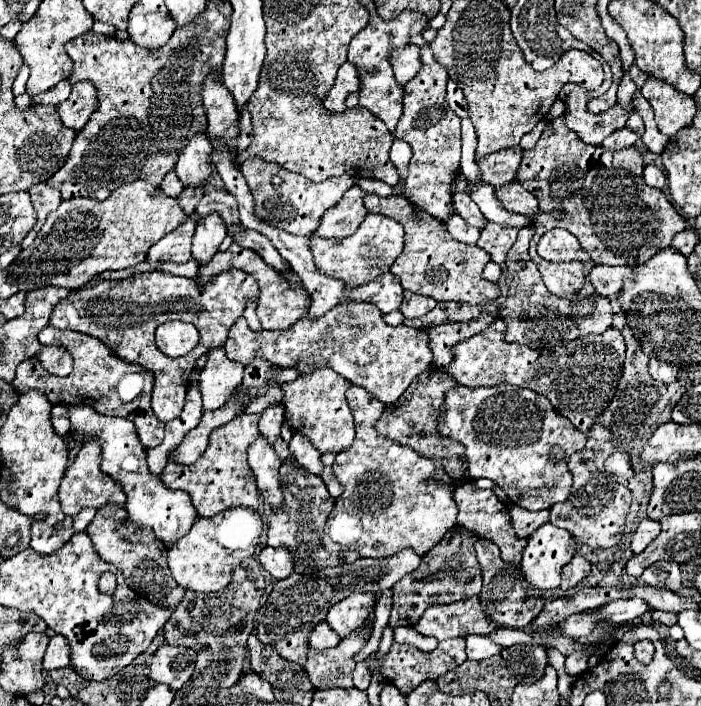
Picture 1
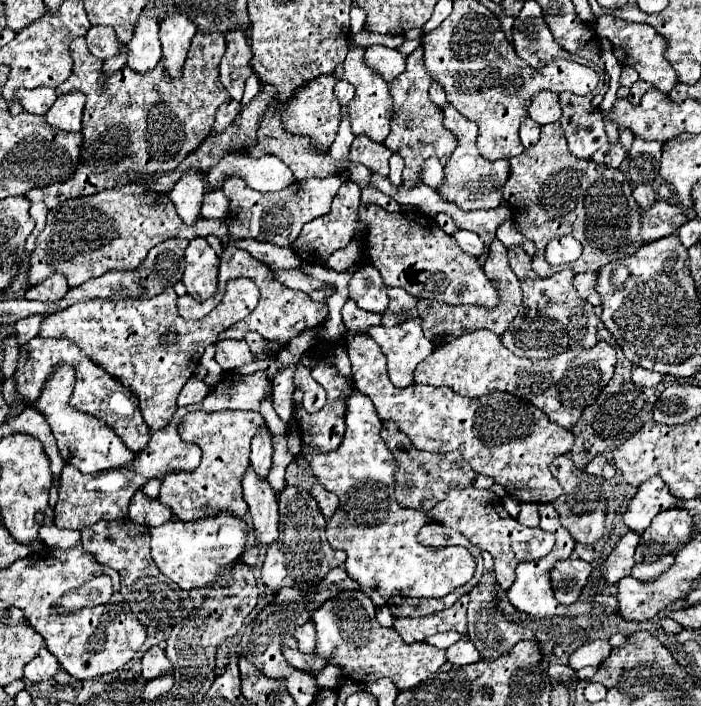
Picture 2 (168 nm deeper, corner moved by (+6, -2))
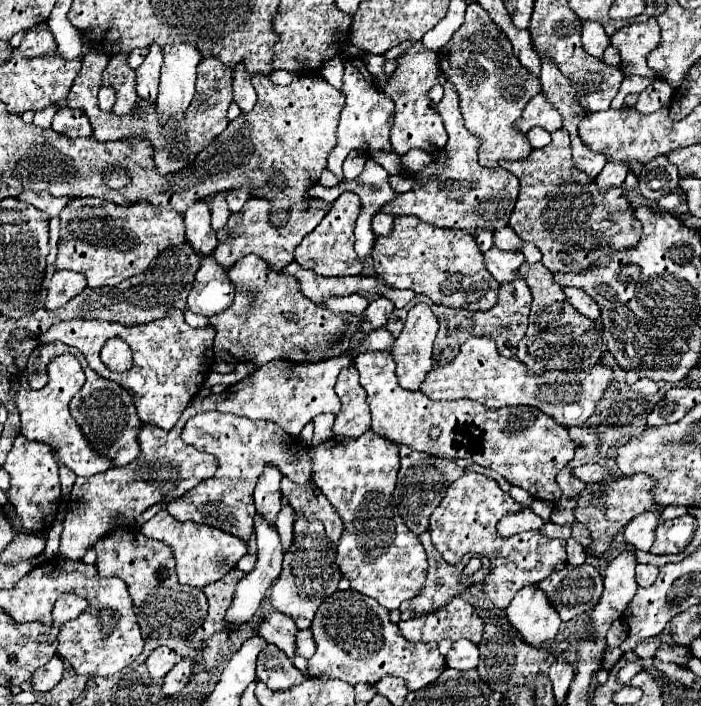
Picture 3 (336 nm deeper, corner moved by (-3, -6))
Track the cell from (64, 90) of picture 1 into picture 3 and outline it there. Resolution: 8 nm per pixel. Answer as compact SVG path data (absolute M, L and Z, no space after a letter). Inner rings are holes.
M46 107L46 109L42 109L42 111L36 111L32 123L34 123L36 127L44 127L44 129L46 129L46 127L50 127L54 113L56 113L56 107Z

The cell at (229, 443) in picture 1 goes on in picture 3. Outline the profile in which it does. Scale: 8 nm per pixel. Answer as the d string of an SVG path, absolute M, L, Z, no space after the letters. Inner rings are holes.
M206 411L188 419L182 429L182 439L198 451L216 455L220 465L212 479L196 485L190 493L186 493L186 497L168 503L168 513L178 521L212 525L242 541L248 541L254 531L256 515L252 493L266 465L270 465L272 461L282 461L282 475L296 485L306 485L312 481L312 457L308 453L308 445L302 443L300 437L284 433L272 421L252 421L232 413Z

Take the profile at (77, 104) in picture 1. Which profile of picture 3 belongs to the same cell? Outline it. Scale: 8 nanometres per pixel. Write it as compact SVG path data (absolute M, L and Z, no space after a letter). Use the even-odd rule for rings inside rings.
M60 107L56 111L54 121L52 121L52 129L60 135L70 137L70 139L92 135L92 127L90 127L86 113L78 111L78 109L70 109L70 107Z

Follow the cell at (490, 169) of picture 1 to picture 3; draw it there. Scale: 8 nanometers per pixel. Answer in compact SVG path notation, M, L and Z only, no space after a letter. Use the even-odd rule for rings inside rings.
M438 71L438 83L444 87L444 97L436 105L438 113L444 119L444 127L448 131L448 143L444 147L446 159L428 163L422 171L410 175L416 183L410 191L396 195L392 201L384 203L380 211L400 217L400 215L416 215L424 223L438 225L442 229L484 229L494 231L508 225L510 213L514 209L518 197L518 177L502 167L484 169L478 165L478 139L470 135L464 127L462 113L460 113L460 99L456 87Z

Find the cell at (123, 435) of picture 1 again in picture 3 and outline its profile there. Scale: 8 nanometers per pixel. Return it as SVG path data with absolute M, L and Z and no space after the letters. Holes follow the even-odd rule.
M58 355L48 363L48 383L44 389L38 391L30 391L24 375L20 379L20 389L16 395L16 405L20 411L20 419L22 419L22 435L30 441L42 441L46 445L50 445L58 455L60 461L72 469L76 475L96 475L96 473L104 473L106 469L114 467L110 459L102 457L102 455L94 455L94 449L90 451L90 445L84 437L84 433L78 429L78 425L74 423L68 403L70 397L74 397L74 393L78 393L78 389L82 389L84 385L84 371L80 367L80 363L76 361L74 355Z

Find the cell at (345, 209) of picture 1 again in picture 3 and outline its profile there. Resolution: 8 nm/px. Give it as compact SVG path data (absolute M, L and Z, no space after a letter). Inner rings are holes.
M344 191L330 207L330 213L326 213L324 221L314 229L314 233L306 235L302 243L294 249L294 261L304 267L312 269L318 275L362 275L362 263L358 261L358 255L354 251L354 225L360 213L360 199L352 191Z

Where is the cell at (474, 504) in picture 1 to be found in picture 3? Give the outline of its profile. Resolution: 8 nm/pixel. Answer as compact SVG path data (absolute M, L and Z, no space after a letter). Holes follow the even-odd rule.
M466 473L448 487L446 497L430 515L428 533L432 535L432 543L450 565L458 565L468 553L490 559L490 573L482 583L482 593L496 609L506 609L522 587L534 585L546 579L550 573L566 567L564 539L550 539L540 531L520 533L510 539L500 539L496 535L496 523L502 517L522 509L524 505L516 503L508 493L504 493L494 479L478 473Z

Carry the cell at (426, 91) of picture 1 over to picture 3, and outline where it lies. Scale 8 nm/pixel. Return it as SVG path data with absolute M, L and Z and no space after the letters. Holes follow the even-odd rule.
M422 41L412 43L398 59L398 67L388 79L384 93L394 101L396 113L392 123L390 141L396 155L406 155L410 149L422 149L430 155L436 155L444 149L448 135L442 123L442 117L436 111L436 105L428 99L428 89L438 83L438 55L422 45Z

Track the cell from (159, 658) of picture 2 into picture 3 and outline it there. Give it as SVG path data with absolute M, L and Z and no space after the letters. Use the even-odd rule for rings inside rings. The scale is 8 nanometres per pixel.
M156 647L146 659L146 667L152 679L166 677L166 673L172 669L174 663L178 663L178 655L168 647Z

